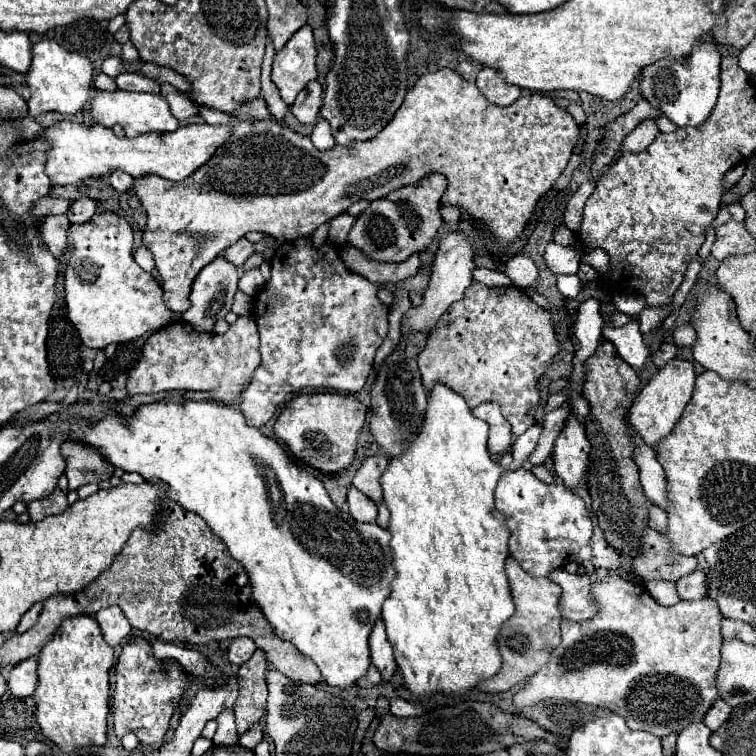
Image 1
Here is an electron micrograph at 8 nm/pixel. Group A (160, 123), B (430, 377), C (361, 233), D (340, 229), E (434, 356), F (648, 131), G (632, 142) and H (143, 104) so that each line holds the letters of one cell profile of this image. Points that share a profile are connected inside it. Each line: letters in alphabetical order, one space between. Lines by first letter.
A H
B E
C
D
F G

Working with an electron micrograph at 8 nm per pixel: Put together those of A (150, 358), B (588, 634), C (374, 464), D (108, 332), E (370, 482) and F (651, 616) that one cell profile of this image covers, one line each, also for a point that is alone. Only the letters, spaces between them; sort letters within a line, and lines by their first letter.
A
B F
C E
D

